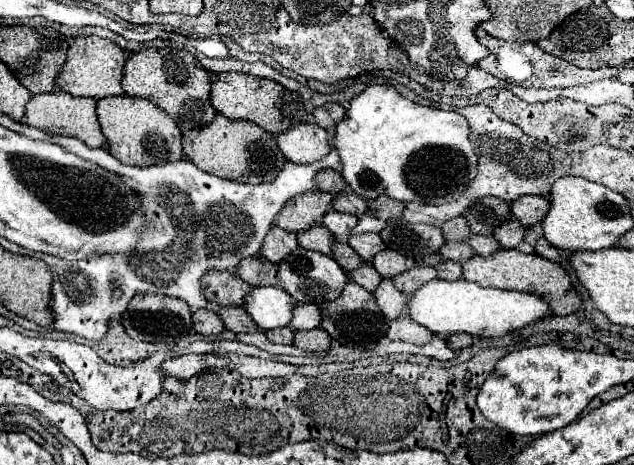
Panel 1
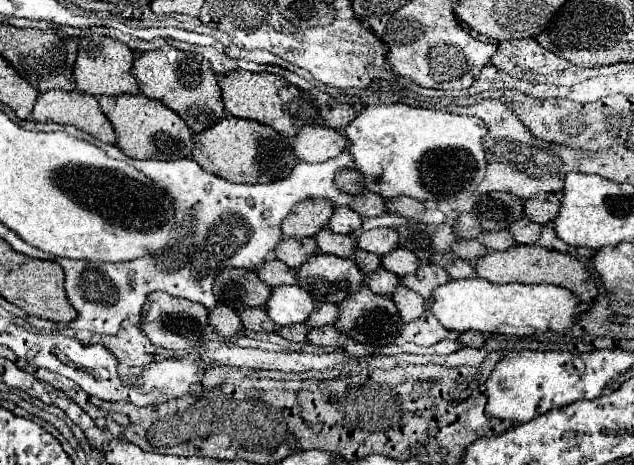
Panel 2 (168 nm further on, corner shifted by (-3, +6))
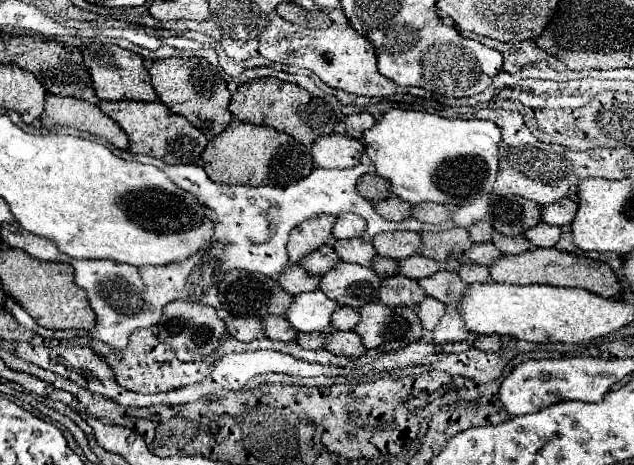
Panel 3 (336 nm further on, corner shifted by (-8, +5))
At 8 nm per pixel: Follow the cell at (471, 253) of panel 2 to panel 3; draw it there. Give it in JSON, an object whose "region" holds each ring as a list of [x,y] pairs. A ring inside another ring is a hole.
{"region":[[[475,243],[469,251],[465,251],[465,255],[473,261],[473,263],[479,263],[479,265],[493,265],[499,257],[501,257],[501,251],[493,245],[493,243]]]}

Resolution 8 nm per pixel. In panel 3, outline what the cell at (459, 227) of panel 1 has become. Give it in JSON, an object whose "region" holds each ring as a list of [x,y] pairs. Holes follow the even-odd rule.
{"region":[[[479,221],[479,223],[471,225],[467,231],[469,231],[469,235],[471,235],[471,239],[473,239],[475,243],[491,241],[491,239],[493,239],[493,233],[495,233],[495,229],[493,229],[493,225],[491,225],[489,221]]]}

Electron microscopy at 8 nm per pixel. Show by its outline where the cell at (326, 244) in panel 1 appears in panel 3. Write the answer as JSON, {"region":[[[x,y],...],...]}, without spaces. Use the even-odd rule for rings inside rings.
{"region":[[[347,239],[337,241],[335,251],[341,257],[341,261],[347,263],[359,263],[359,265],[371,265],[371,259],[375,257],[375,247],[363,239]]]}

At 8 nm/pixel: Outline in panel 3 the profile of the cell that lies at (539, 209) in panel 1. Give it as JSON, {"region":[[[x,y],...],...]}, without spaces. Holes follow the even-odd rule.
{"region":[[[559,199],[541,209],[543,221],[549,225],[557,225],[557,227],[571,225],[575,219],[575,213],[577,213],[577,203],[571,199]]]}

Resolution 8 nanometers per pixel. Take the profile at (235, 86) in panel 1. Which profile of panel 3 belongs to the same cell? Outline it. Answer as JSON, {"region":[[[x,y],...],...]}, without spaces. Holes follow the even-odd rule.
{"region":[[[263,77],[241,85],[229,103],[229,111],[245,123],[267,125],[277,131],[283,131],[303,145],[313,145],[319,137],[333,133],[337,123],[333,109],[321,97],[313,97],[309,91],[301,89],[299,85],[283,83],[271,77]]]}

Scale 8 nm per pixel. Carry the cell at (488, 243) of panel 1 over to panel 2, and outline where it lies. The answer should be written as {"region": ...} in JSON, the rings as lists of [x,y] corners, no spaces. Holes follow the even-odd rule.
{"region":[[[502,230],[502,232],[482,232],[480,242],[482,242],[488,250],[508,250],[510,246],[516,244],[508,230]]]}

